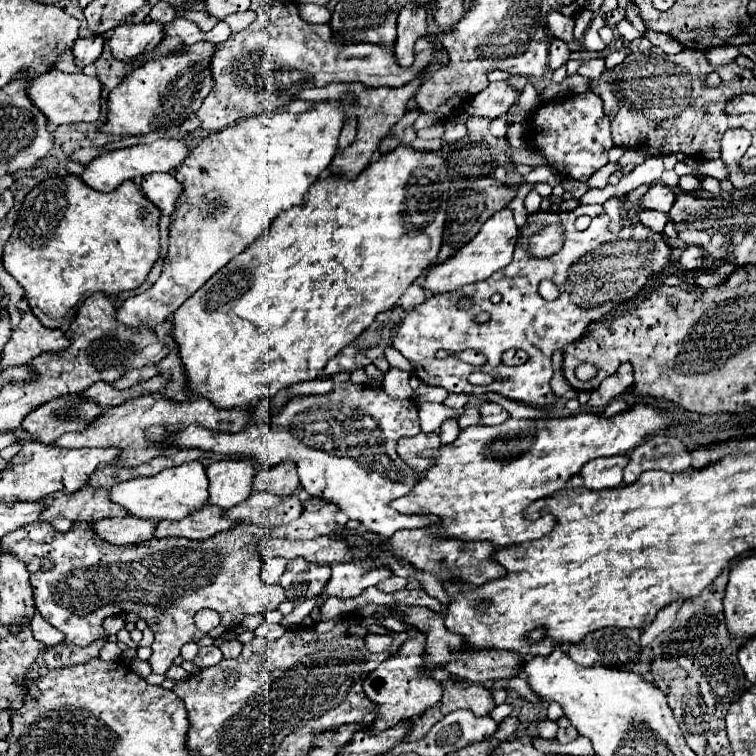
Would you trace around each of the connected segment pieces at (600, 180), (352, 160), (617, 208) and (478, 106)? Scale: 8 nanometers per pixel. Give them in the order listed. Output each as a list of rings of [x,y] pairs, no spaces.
[[[617,162],[608,163],[602,167],[599,171],[595,172],[589,179],[589,187],[602,189],[608,185],[608,179],[612,172],[617,169]]]
[[[421,77],[413,79],[409,85],[403,85],[403,87],[397,87],[397,89],[389,89],[389,87],[377,87],[377,89],[365,89],[361,83],[331,83],[327,87],[321,87],[321,89],[307,89],[307,91],[301,91],[297,97],[299,99],[345,99],[345,97],[353,97],[357,101],[357,117],[359,117],[359,123],[357,123],[357,135],[355,135],[355,141],[339,151],[333,161],[331,161],[331,175],[343,175],[345,179],[355,179],[371,161],[373,161],[373,153],[377,151],[379,147],[379,141],[387,137],[389,129],[403,117],[405,109],[407,109],[407,103],[411,101],[411,97],[417,93],[419,85],[421,85]]]
[[[613,197],[613,199],[605,201],[605,203],[603,203],[603,207],[605,207],[605,211],[607,211],[607,215],[610,217],[610,231],[618,233],[622,228],[621,201],[619,201],[617,197]]]
[[[489,83],[487,89],[477,93],[469,107],[467,113],[473,117],[487,117],[487,119],[497,119],[509,111],[509,107],[517,101],[517,91],[505,83]]]

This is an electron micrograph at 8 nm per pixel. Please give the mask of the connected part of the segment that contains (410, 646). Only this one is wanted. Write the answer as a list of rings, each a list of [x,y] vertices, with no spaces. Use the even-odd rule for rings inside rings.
[[[423,633],[411,635],[393,657],[383,661],[379,665],[379,669],[375,669],[373,673],[369,673],[365,677],[363,691],[377,705],[377,717],[373,719],[373,725],[369,727],[371,733],[385,731],[401,721],[423,715],[429,707],[433,707],[435,703],[441,701],[443,691],[441,691],[439,683],[435,679],[423,675],[423,669],[421,669],[423,647],[425,647],[425,635]]]

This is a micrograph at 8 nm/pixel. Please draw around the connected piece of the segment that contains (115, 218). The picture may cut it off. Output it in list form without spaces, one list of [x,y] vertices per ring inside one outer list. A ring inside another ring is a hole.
[[[59,175],[43,181],[27,193],[13,235],[3,247],[3,267],[25,289],[25,299],[39,317],[39,323],[49,329],[69,329],[79,305],[91,293],[117,295],[139,287],[159,259],[159,209],[143,197],[133,181],[121,183],[113,193],[97,193],[87,189],[75,175]]]

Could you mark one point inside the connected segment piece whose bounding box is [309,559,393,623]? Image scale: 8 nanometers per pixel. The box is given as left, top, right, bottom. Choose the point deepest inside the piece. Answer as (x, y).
(349, 579)

